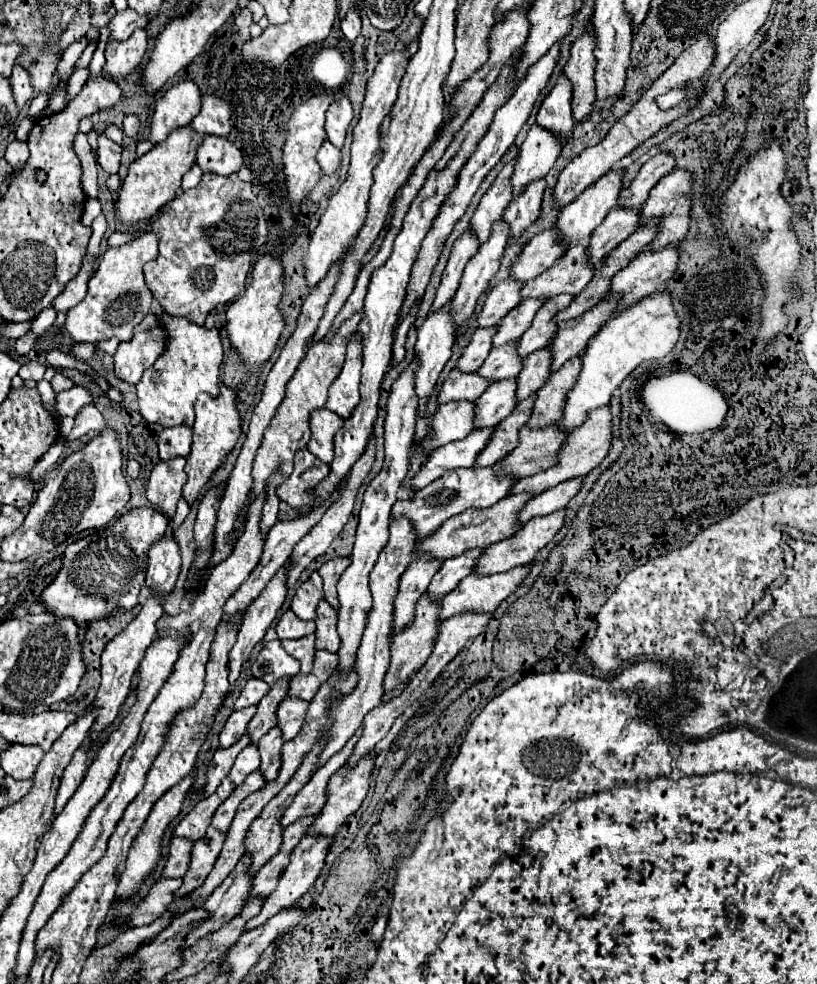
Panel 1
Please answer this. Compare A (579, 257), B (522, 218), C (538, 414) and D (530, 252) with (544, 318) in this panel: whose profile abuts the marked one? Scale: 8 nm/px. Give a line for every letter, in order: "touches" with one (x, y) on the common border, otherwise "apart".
A: touches (562, 293)
B: apart
C: apart
D: apart

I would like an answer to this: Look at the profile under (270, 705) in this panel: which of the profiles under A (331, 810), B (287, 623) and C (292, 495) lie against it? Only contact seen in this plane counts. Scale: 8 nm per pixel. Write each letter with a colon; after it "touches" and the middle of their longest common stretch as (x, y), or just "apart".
A: apart
B: apart
C: apart

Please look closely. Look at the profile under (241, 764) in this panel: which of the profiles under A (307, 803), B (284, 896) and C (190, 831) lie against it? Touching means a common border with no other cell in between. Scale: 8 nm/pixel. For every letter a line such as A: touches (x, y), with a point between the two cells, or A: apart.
A: apart
B: apart
C: touches (232, 780)

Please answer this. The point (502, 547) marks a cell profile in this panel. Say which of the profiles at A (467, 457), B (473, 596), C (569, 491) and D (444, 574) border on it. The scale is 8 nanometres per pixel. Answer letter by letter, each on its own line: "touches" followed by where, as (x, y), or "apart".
A: apart
B: touches (500, 572)
C: touches (544, 515)
D: touches (478, 559)

